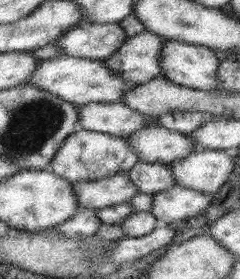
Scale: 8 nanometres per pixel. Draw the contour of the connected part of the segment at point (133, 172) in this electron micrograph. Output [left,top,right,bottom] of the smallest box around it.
[125,162,176,194]

